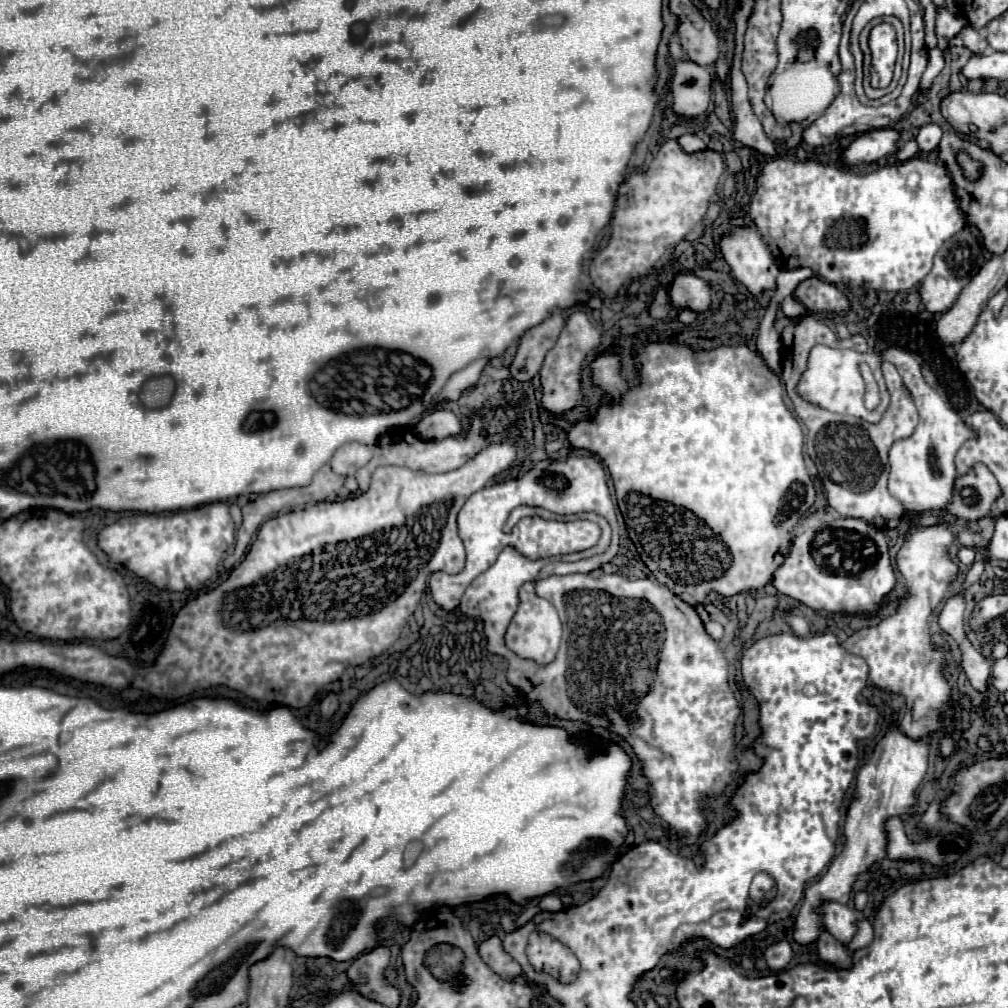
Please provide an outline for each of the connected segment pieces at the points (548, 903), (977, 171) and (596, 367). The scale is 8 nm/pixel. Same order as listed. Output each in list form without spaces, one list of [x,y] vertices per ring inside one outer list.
[[[549,894],[547,898],[541,898],[541,902],[539,902],[539,908],[541,908],[541,910],[547,910],[547,912],[559,912],[559,910],[563,908],[563,904],[561,904],[559,896],[555,896],[555,894]]]
[[[959,152],[957,154],[957,162],[959,162],[959,166],[961,166],[961,170],[963,170],[967,180],[979,180],[981,178],[983,164],[979,160],[973,160],[967,152]]]
[[[611,352],[611,354],[603,354],[599,356],[593,364],[593,382],[599,384],[611,398],[621,398],[627,390],[629,390],[629,384],[621,378],[619,374],[619,358]]]

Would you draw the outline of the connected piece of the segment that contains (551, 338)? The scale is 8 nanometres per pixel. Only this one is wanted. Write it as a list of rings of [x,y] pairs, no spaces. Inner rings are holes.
[[[553,314],[543,324],[525,332],[525,336],[521,338],[521,344],[517,348],[517,354],[509,366],[513,380],[517,380],[517,382],[533,380],[533,376],[539,372],[539,368],[543,364],[545,352],[549,348],[553,348],[563,326],[565,326],[565,320],[561,318],[561,314]]]

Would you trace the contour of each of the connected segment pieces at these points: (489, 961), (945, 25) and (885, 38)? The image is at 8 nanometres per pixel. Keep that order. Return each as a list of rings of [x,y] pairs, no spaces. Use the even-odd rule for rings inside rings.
[[[491,936],[479,946],[479,954],[487,966],[491,966],[499,976],[505,980],[511,980],[515,976],[521,976],[521,966],[511,960],[511,956],[501,948],[501,940],[497,936]]]
[[[939,8],[937,10],[937,40],[939,40],[939,50],[945,52],[949,50],[949,42],[967,26],[965,16],[959,14],[959,18],[955,14],[951,14],[947,8]]]
[[[879,24],[871,30],[869,46],[873,54],[873,72],[871,86],[887,88],[893,78],[893,66],[897,58],[897,36],[891,24]]]

